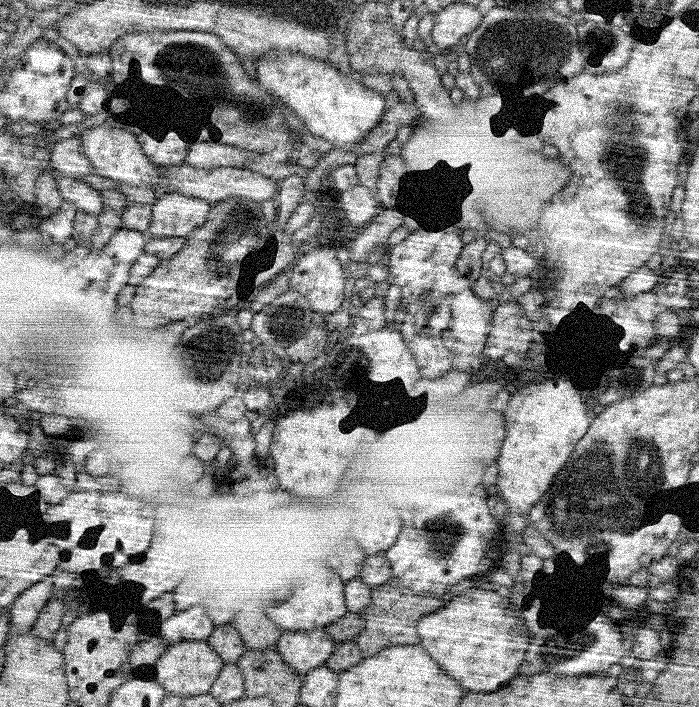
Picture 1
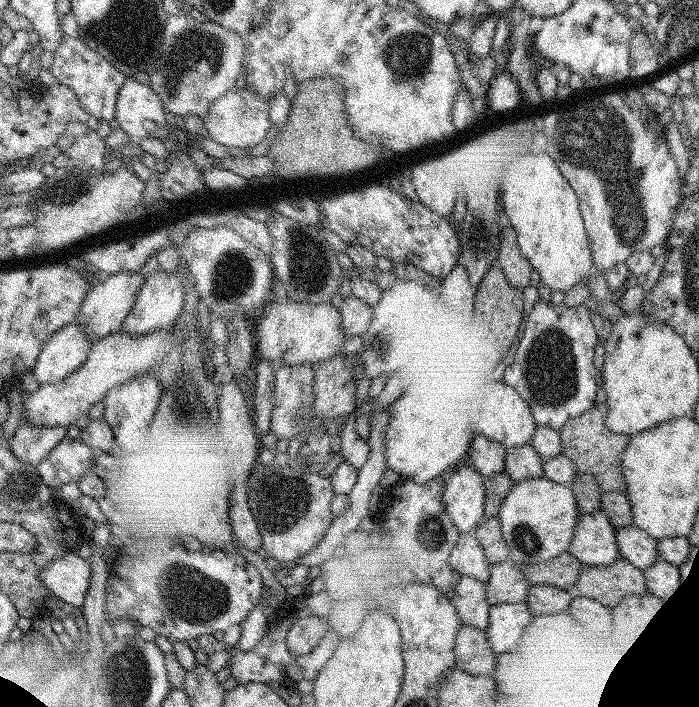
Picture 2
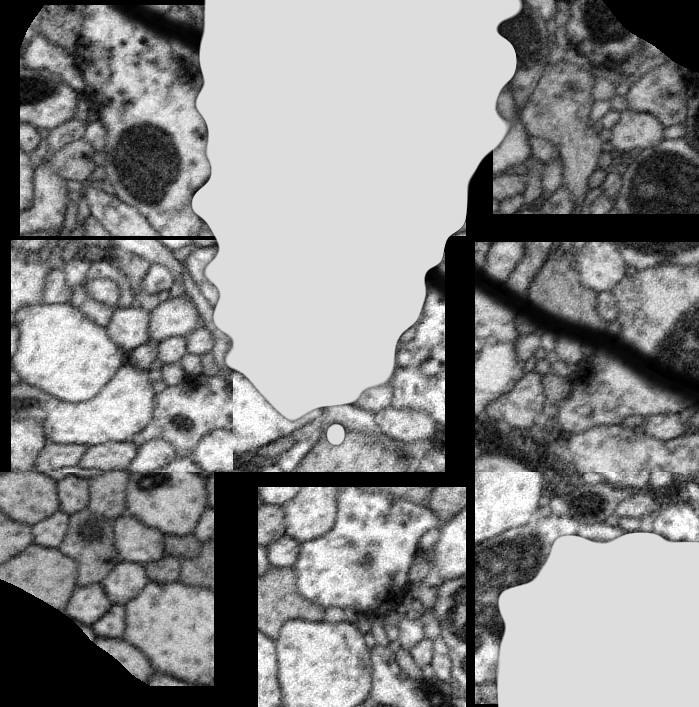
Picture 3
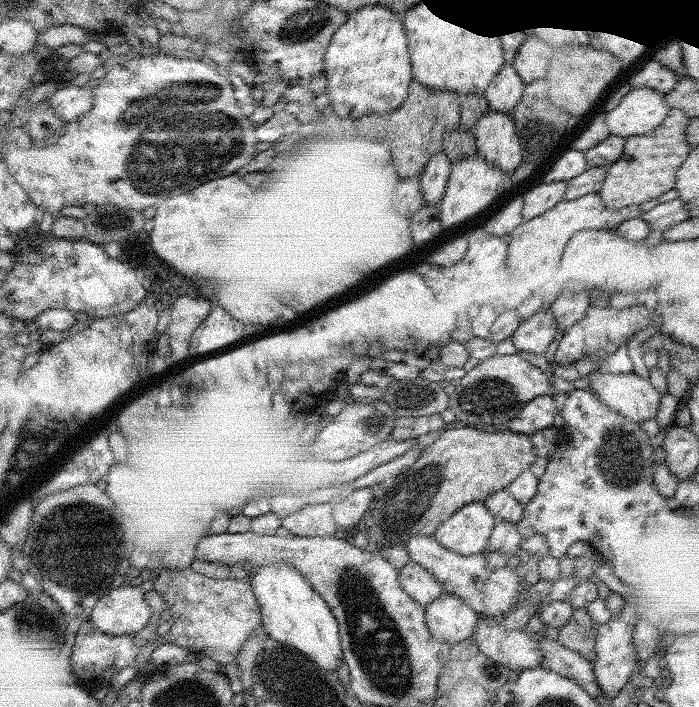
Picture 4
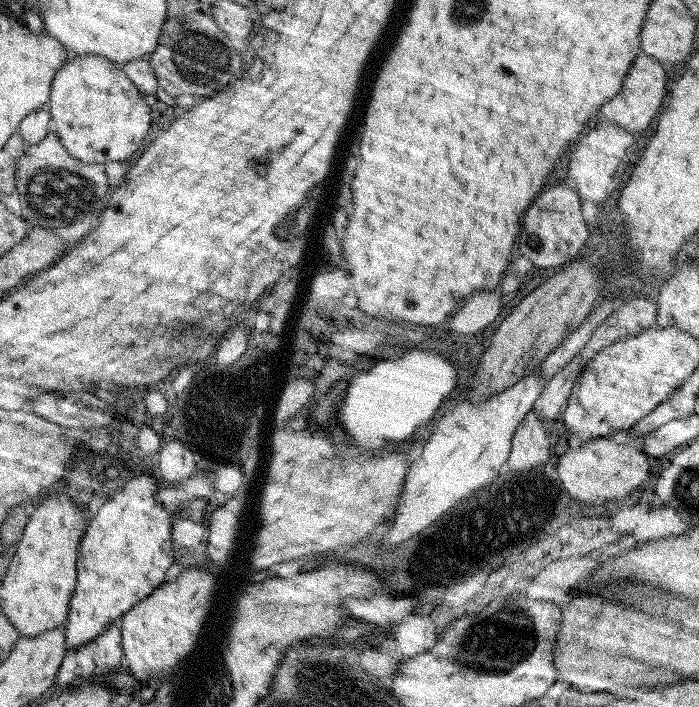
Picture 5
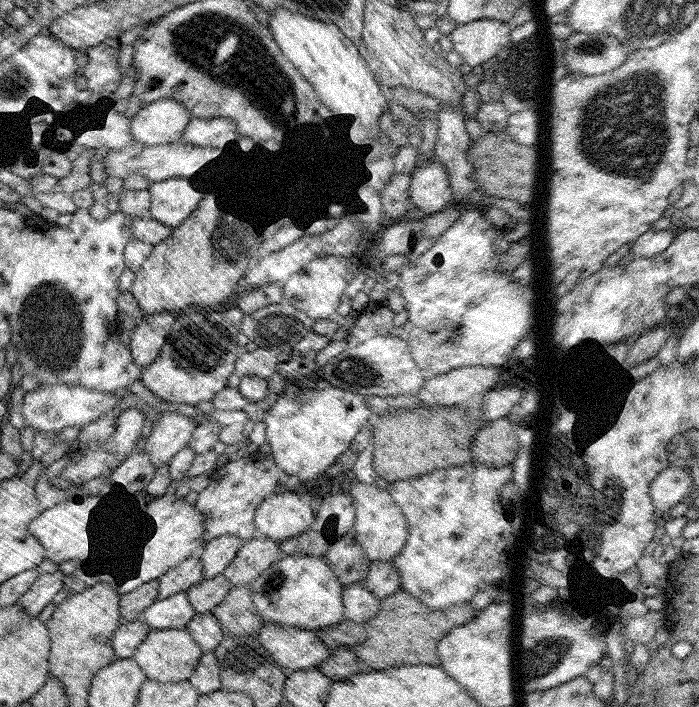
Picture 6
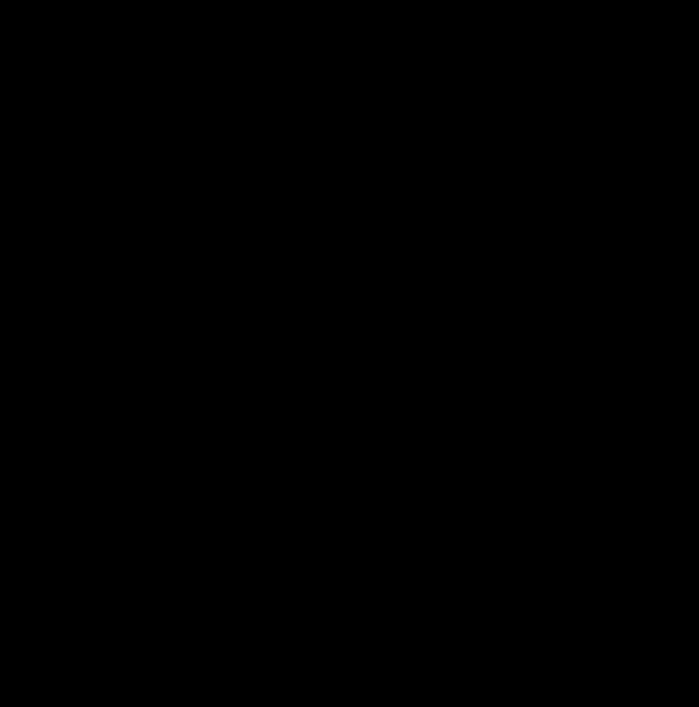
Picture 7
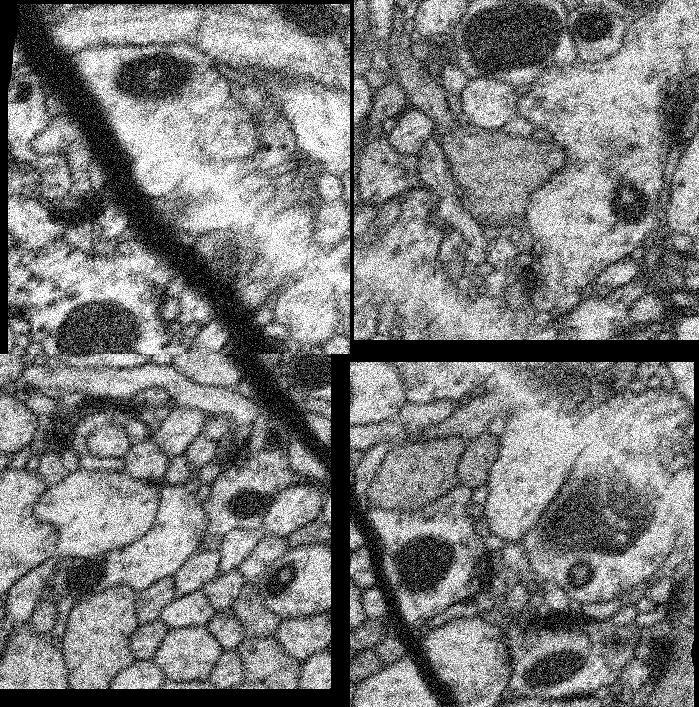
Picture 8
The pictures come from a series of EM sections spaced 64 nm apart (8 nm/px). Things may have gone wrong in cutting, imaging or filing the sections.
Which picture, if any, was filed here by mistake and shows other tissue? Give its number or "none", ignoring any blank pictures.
5

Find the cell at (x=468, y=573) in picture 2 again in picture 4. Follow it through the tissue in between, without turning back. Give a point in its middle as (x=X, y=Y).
(x=506, y=218)

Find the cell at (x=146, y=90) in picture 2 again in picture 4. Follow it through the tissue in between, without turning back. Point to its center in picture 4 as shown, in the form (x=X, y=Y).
(x=121, y=611)

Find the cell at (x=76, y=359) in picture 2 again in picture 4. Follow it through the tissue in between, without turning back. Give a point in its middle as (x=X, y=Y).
(x=451, y=621)

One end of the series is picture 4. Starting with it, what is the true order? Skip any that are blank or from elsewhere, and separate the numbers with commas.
4, 6, 3, 1, 8, 2

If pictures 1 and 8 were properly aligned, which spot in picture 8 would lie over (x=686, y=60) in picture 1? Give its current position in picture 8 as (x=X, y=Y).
(x=676, y=43)

